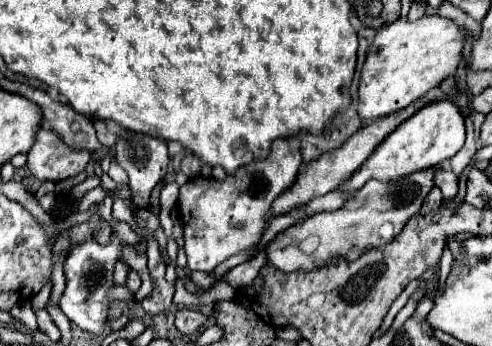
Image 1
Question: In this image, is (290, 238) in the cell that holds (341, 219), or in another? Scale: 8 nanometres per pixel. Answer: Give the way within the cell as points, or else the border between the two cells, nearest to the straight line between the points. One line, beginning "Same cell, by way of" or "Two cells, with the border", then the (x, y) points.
Same cell, by way of (315, 230)

